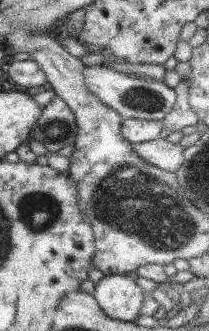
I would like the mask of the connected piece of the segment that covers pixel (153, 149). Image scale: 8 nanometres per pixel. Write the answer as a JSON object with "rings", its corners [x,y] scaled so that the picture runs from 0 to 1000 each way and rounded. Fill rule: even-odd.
{"rings":[[[789,420],[632,432],[627,444],[670,480],[785,517],[837,520],[876,480],[880,450],[852,435],[804,432]]]}

